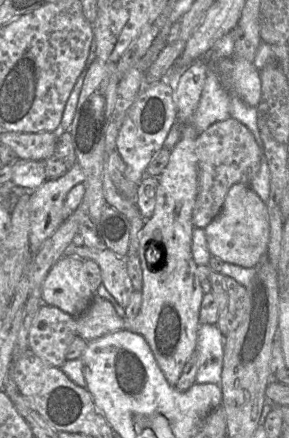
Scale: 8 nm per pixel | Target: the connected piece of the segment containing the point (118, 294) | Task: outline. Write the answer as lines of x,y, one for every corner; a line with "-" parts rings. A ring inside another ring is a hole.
69,245
63,256
75,256
82,260
95,261
101,270
102,283
108,292
122,306
126,307
134,291
129,278
125,257
119,257
113,251
105,248
92,249
86,245

